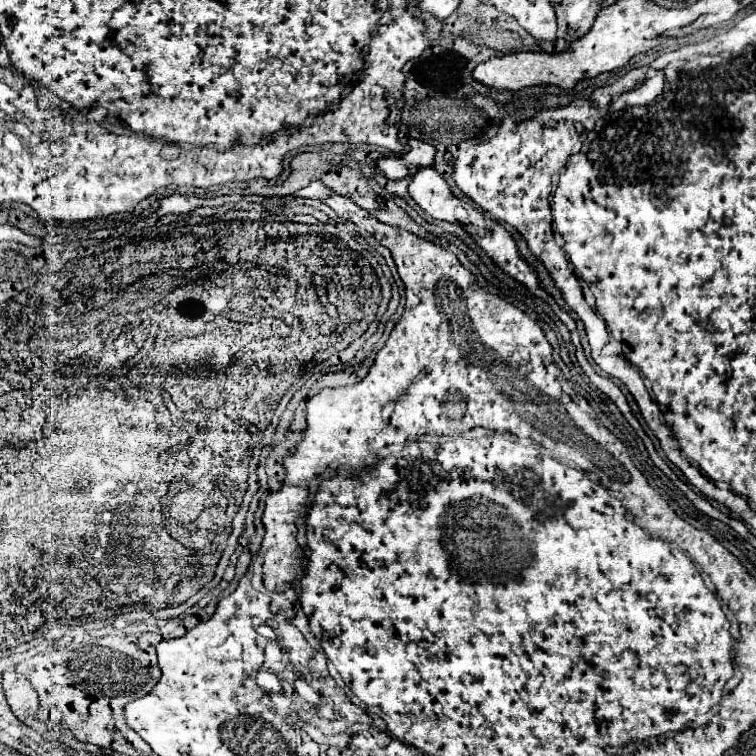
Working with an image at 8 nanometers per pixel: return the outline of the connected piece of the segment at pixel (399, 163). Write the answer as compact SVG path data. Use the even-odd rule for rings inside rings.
M410 138L408 150L402 156L380 158L376 166L384 172L386 178L402 180L402 178L414 176L418 172L418 168L422 168L422 166L432 166L434 164L434 156L436 156L436 148L434 146L430 146L430 144L422 142L422 140Z

